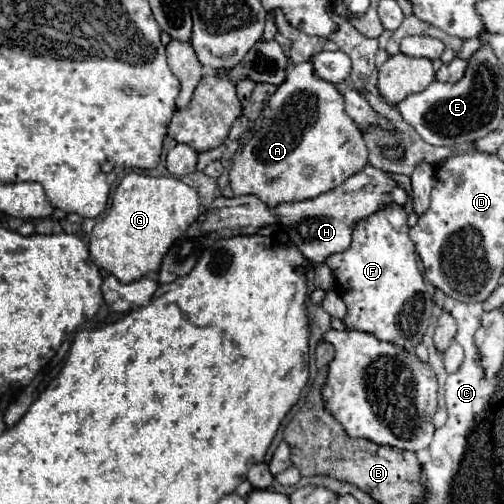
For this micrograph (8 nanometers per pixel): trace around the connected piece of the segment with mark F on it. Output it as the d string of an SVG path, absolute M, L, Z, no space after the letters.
M386 205L386 209L378 209L366 221L358 221L352 231L352 245L342 253L334 253L324 263L334 269L336 291L348 309L342 319L346 329L364 331L378 341L414 351L426 333L434 301L416 265L416 249L408 231L404 205Z

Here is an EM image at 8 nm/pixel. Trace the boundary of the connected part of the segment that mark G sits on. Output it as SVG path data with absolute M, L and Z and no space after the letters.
M128 173L122 177L120 185L116 187L114 195L112 195L112 207L108 209L106 217L102 221L98 221L92 229L92 237L90 237L90 261L94 265L98 265L100 269L116 275L122 283L132 283L138 281L142 277L154 275L160 269L162 257L168 253L170 245L182 235L186 233L186 229L198 219L200 215L200 195L196 189L192 189L190 185L182 183L176 177L148 177L148 175L140 175L140 173Z

